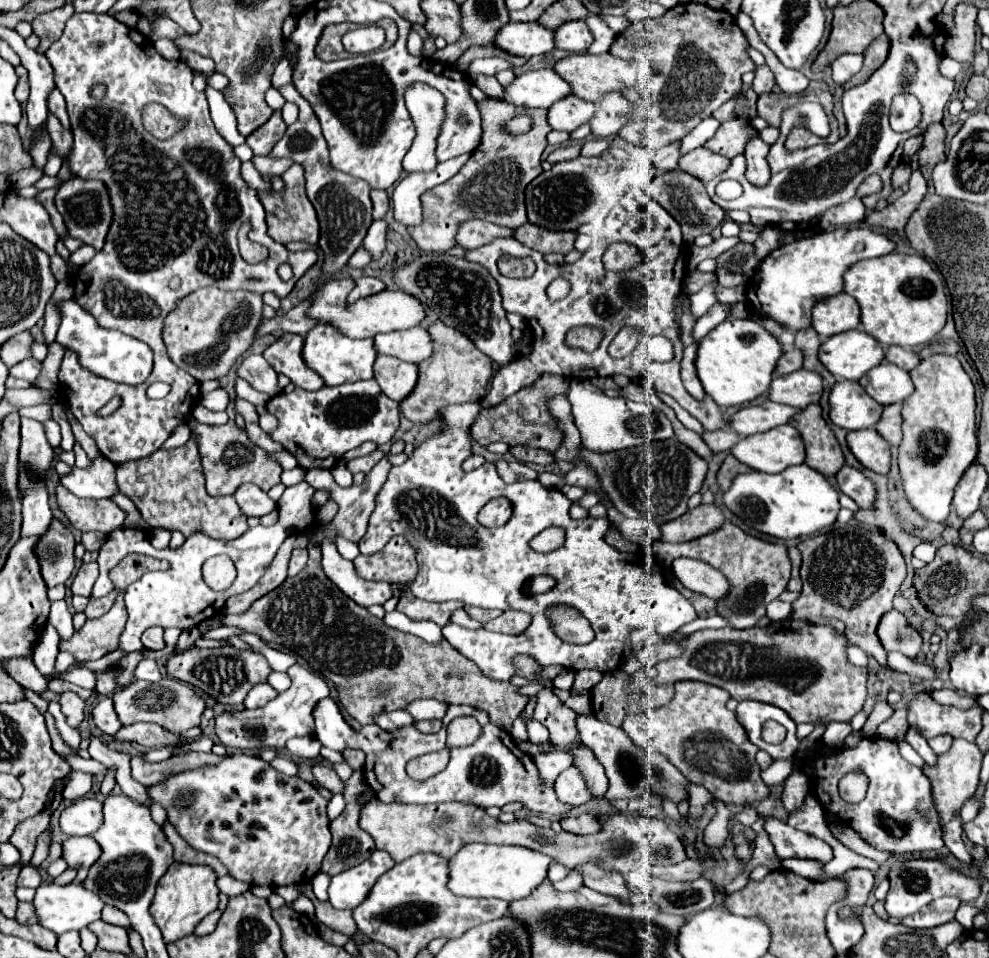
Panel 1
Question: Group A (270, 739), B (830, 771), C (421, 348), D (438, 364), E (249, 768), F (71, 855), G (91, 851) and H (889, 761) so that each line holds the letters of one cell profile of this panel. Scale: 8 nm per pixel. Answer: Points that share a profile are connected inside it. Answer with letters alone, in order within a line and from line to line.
A
B H
C
D
E
F G

